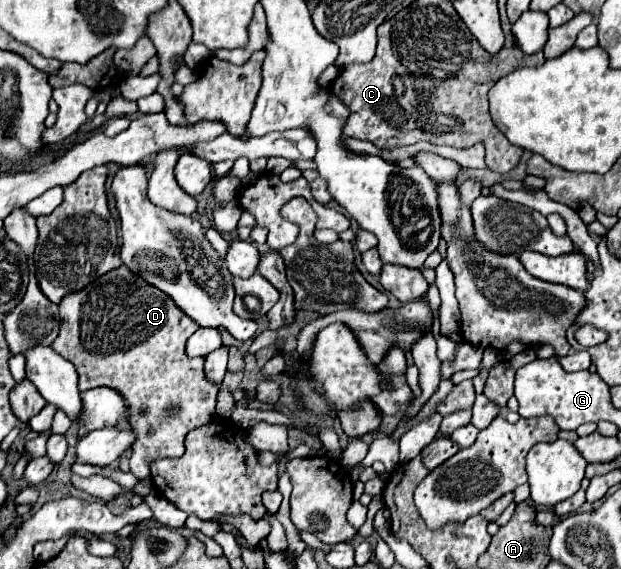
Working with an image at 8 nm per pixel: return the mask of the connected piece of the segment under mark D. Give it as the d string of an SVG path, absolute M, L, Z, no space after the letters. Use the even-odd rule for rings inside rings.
M120 266L110 270L94 284L88 284L82 292L64 296L60 300L60 318L60 334L52 342L52 348L76 366L78 388L88 390L96 386L110 386L122 392L130 404L130 424L136 434L130 456L130 472L136 478L150 478L150 464L154 460L182 456L186 434L214 420L220 388L204 378L204 358L190 358L186 354L186 340L198 329L198 324L194 324L190 316L184 316L170 296L152 284L146 284L140 276L134 276L130 268Z

